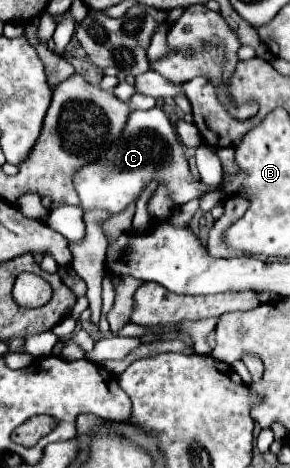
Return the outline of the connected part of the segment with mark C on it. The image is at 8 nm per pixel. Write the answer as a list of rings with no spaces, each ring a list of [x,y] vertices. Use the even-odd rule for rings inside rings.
[[[151,108],[151,110],[135,110],[129,114],[129,120],[123,128],[123,136],[103,152],[103,160],[95,160],[91,164],[83,164],[83,168],[75,170],[73,184],[75,190],[81,198],[81,206],[85,210],[105,210],[111,216],[121,214],[137,196],[145,190],[149,182],[165,184],[169,198],[177,206],[187,204],[189,200],[201,198],[207,192],[213,190],[223,190],[223,184],[227,176],[239,174],[239,166],[235,164],[235,150],[231,147],[222,147],[217,149],[223,167],[223,180],[217,188],[205,186],[201,180],[195,180],[187,156],[183,152],[183,144],[177,136],[175,126],[171,124],[169,116],[161,108]]]

